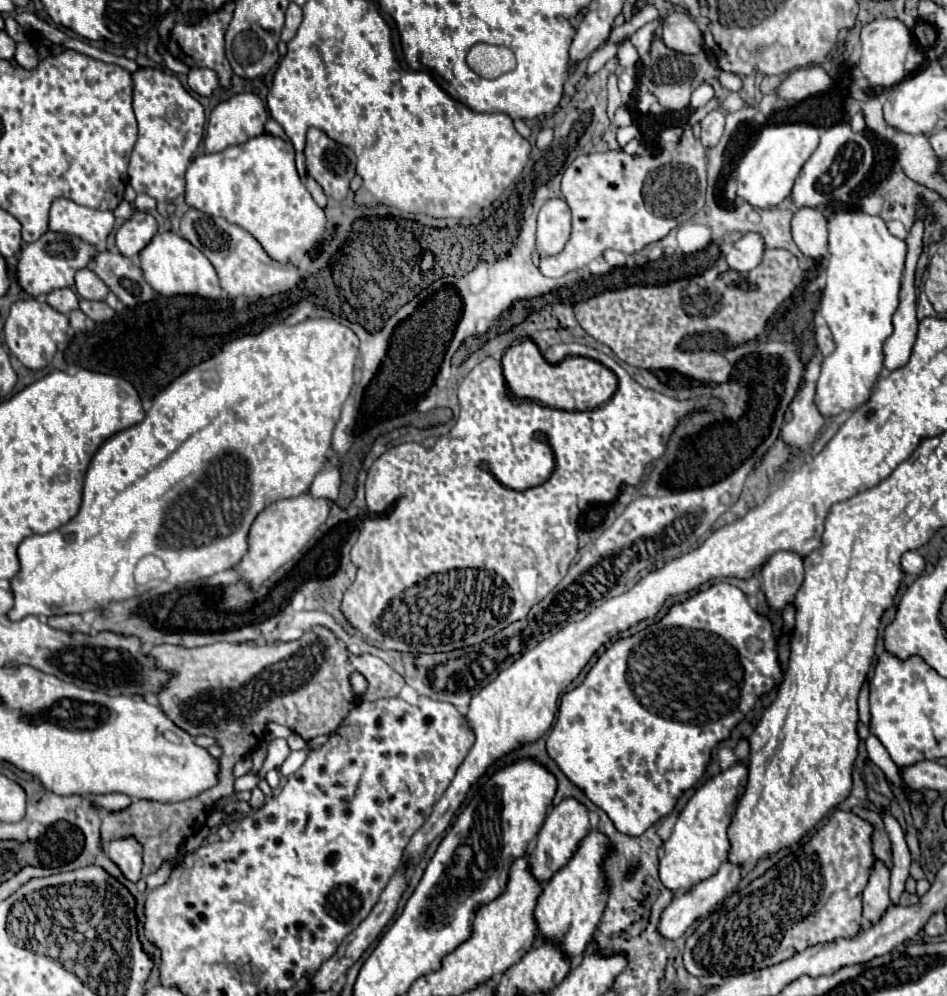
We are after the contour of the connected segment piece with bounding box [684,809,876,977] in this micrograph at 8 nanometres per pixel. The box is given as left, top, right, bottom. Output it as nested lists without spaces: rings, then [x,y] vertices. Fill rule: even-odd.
[[[836,809],[828,817],[828,823],[822,825],[810,837],[808,843],[804,843],[794,853],[780,859],[778,865],[768,869],[762,877],[754,879],[746,889],[730,895],[712,915],[708,915],[700,923],[700,927],[686,939],[686,949],[684,949],[686,971],[694,977],[710,977],[710,975],[734,977],[786,961],[794,953],[800,953],[814,943],[834,941],[838,937],[854,937],[860,931],[860,921],[862,921],[862,891],[876,863],[872,851],[872,833],[874,827],[868,821],[860,819],[850,811]],[[790,929],[796,929],[796,939],[810,939],[810,943],[808,941],[782,943],[784,933]]]

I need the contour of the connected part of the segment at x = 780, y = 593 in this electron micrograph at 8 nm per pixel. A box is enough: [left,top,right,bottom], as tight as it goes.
[760,551,802,611]

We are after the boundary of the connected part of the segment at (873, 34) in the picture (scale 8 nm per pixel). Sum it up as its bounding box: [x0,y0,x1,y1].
[860,19,917,87]

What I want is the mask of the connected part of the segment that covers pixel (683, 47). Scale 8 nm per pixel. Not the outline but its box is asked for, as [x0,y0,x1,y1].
[662,11,704,53]

